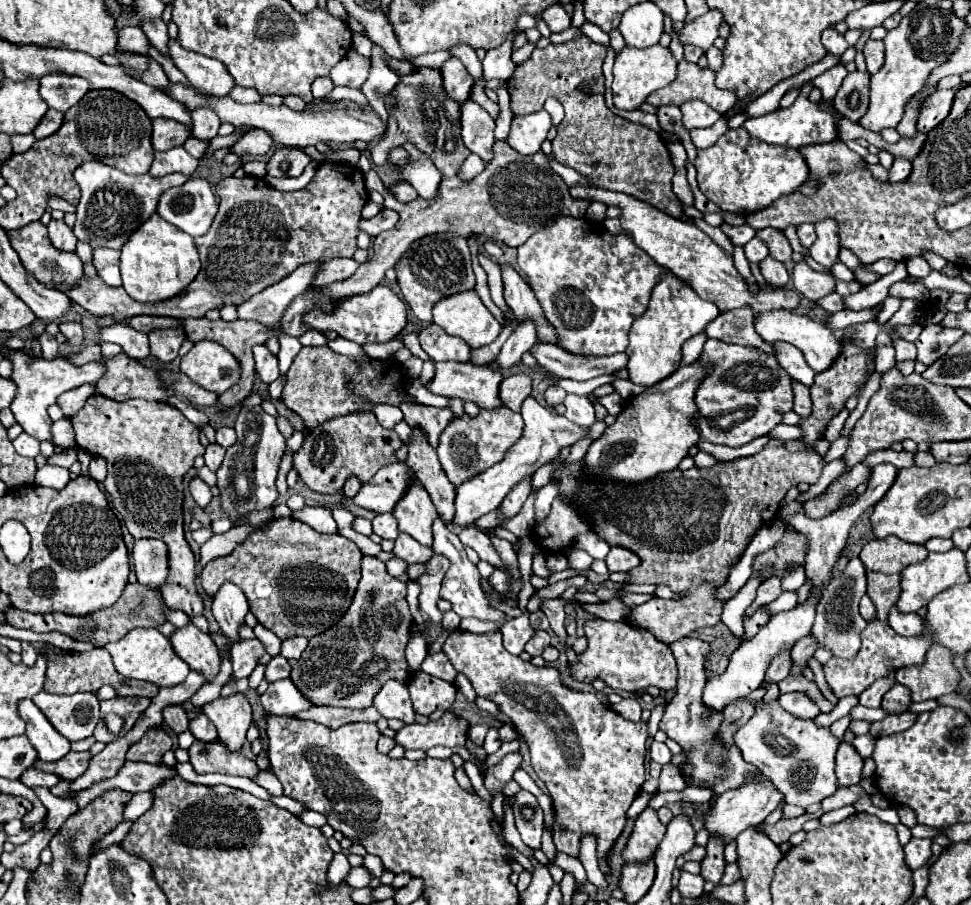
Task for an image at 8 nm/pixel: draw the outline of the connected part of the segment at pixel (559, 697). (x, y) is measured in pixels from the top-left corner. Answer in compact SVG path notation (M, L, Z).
M456 630L446 638L442 650L452 666L470 678L476 694L492 700L528 744L532 768L544 780L552 798L556 850L578 858L580 840L592 834L596 836L598 866L608 876L608 854L626 826L630 804L646 782L646 722L622 718L606 708L596 694L568 690L554 668L536 668L520 656L512 656L504 650L500 632L472 634Z

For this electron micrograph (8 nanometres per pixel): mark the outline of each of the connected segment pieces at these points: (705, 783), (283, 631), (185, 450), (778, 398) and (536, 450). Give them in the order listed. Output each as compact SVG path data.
M682 638L670 644L674 658L678 662L678 686L676 694L666 706L664 718L660 720L660 730L668 734L674 742L678 742L686 754L686 764L682 776L688 778L698 788L708 788L712 794L724 794L726 790L740 788L746 782L748 774L758 774L756 766L748 764L736 746L724 746L720 742L718 730L724 720L724 714L712 710L702 700L702 688L706 684L704 664L708 654L712 652L710 644L700 638Z
M274 518L266 528L252 532L244 542L240 542L232 554L208 562L200 574L200 586L204 594L214 598L224 582L232 582L246 594L250 612L258 622L272 630L280 640L294 636L312 638L334 626L348 610L360 582L360 560L362 552L358 546L340 534L320 534L296 518Z
M92 394L84 408L70 416L70 424L76 434L76 446L92 456L100 456L108 464L106 480L100 484L104 486L112 508L122 516L128 532L132 538L156 538L168 546L168 578L162 586L162 596L166 604L174 610L182 610L188 616L196 616L204 612L202 598L196 586L196 558L184 538L184 476L192 468L194 458L204 454L204 446L198 442L198 428L184 418L180 410L166 402L148 402L148 400L128 400L128 402L112 402L102 394Z
M710 338L700 360L710 366L708 378L696 392L696 404L702 416L698 426L700 438L734 448L744 446L758 436L766 436L782 422L782 416L792 410L792 378L784 374L776 356Z
M534 398L524 400L522 418L524 418L524 432L522 432L520 440L508 450L508 454L496 466L490 466L488 470L476 474L474 478L470 478L468 482L464 482L462 486L456 488L456 518L454 518L454 524L470 526L482 514L488 514L488 512L496 510L500 506L500 502L504 500L504 496L516 484L520 484L524 478L530 478L540 466L546 466L546 464L554 462L560 456L562 448L572 446L582 438L598 440L606 430L606 422L594 422L588 428L576 426L566 416L558 416L558 414L550 412L548 408L540 406Z

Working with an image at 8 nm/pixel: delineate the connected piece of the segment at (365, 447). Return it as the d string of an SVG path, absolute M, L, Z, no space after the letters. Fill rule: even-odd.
M356 412L324 422L324 426L306 434L302 448L294 454L294 468L308 488L320 494L340 492L348 478L358 478L360 484L370 482L370 478L384 466L398 462L396 450L402 440L394 430L386 430L378 424L374 412Z

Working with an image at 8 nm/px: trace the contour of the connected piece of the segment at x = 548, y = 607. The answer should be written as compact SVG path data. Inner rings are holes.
M548 598L540 604L540 610L546 614L546 618L550 620L550 626L554 630L554 634L560 638L562 644L568 642L568 634L564 630L564 600L562 598Z

